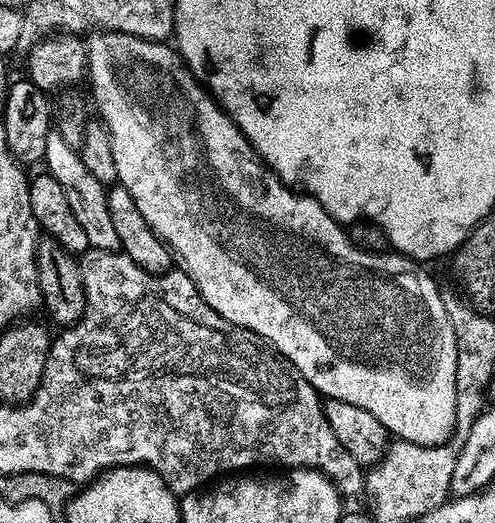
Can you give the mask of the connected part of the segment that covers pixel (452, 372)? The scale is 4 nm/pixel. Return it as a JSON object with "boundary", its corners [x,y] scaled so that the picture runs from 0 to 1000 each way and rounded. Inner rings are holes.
{"boundary":[[[218,59],[210,63],[192,63],[186,75],[176,82],[178,101],[178,130],[180,130],[180,161],[184,159],[184,174],[192,180],[192,197],[200,203],[196,212],[198,226],[206,228],[208,235],[220,247],[224,275],[228,277],[228,310],[236,315],[236,350],[238,356],[261,361],[261,369],[269,377],[269,384],[277,392],[277,400],[285,400],[285,415],[293,415],[293,423],[301,423],[301,430],[309,438],[309,446],[317,446],[321,455],[335,465],[345,478],[352,501],[358,505],[360,516],[372,518],[390,537],[390,545],[402,554],[402,566],[430,589],[446,606],[455,606],[455,614],[463,614],[481,625],[493,625],[523,642],[533,656],[545,660],[574,686],[586,690],[604,711],[608,721],[616,721],[616,728],[624,728],[624,736],[632,736],[646,757],[679,763],[681,767],[705,767],[705,774],[721,774],[721,782],[737,782],[737,790],[754,790],[754,797],[762,797],[762,805],[770,805],[776,826],[798,830],[800,841],[816,847],[840,847],[853,855],[885,855],[901,849],[903,839],[911,832],[911,822],[921,822],[923,811],[919,805],[919,776],[923,774],[923,644],[919,631],[911,620],[911,597],[905,581],[895,581],[895,564],[887,558],[883,543],[871,535],[871,526],[861,518],[861,509],[848,507],[840,497],[822,493],[820,488],[804,484],[760,484],[754,480],[731,480],[707,453],[707,447],[687,430],[679,419],[657,402],[638,380],[628,379],[618,369],[606,369],[602,363],[590,361],[578,350],[570,350],[556,335],[554,327],[525,304],[521,293],[511,285],[511,277],[487,254],[487,247],[477,239],[463,222],[455,218],[448,205],[426,187],[426,176],[386,141],[386,134],[378,130],[378,122],[370,119],[370,107],[362,103],[352,88],[339,86],[329,78],[309,75],[287,75],[285,71],[269,71],[253,67],[242,59]]]}

